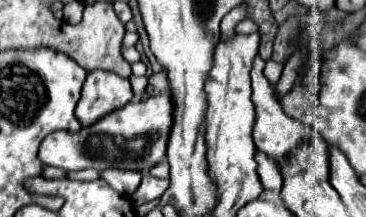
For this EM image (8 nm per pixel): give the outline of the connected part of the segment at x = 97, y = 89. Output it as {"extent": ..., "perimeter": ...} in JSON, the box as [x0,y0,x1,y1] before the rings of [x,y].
{"extent":[76,71,134,127],"perimeter":[[[90,71],[82,87],[76,117],[84,127],[92,125],[106,113],[130,103],[132,97],[134,93],[128,79],[108,71]]]}

